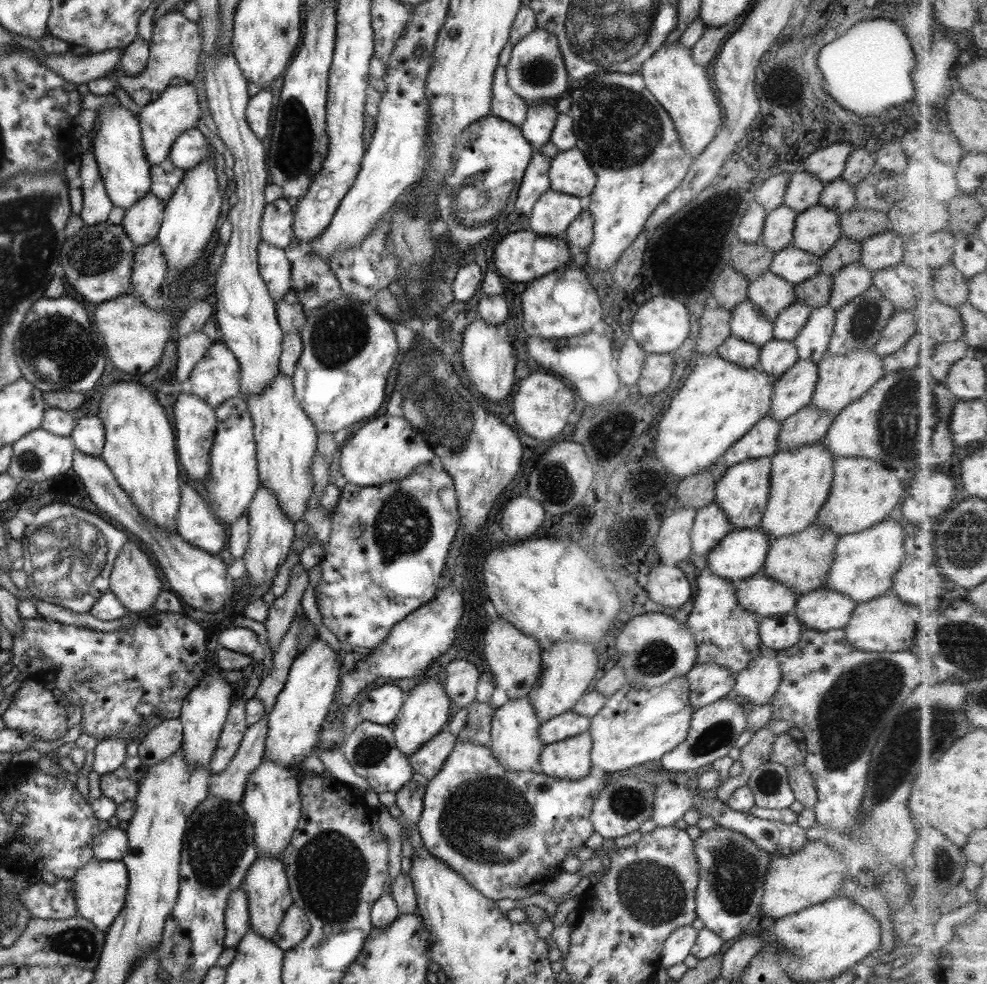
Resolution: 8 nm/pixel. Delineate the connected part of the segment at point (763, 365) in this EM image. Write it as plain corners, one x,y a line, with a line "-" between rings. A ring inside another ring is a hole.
771,338
769,342
765,342
761,346
759,352
757,368
777,378
788,368
791,368
798,359
793,340
787,342
787,340

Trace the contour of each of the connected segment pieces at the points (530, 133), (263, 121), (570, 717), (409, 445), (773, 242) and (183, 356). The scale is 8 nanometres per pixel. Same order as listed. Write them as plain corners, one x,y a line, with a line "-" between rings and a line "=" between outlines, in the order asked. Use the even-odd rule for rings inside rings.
545,102
529,104
525,120
519,127
523,138
529,142
533,151
538,151
540,146
549,142
556,120
557,112
553,106
=
262,88
255,95
250,96
246,104
244,115
248,127
259,140
265,138
265,134
269,132
271,100
273,100
273,94
270,89
=
567,711
539,725
539,740
543,745
575,736
589,730
590,718
=
380,416
367,422
340,447
339,473
355,486
377,486
408,476
417,466
429,463
435,453
407,420
=
779,204
775,210
766,213
759,242
765,248
773,250
774,254
789,246
796,214
795,210
783,204
=
202,329
180,336
177,342
177,362
175,367
175,380
186,382
195,363
203,358
208,346
213,342

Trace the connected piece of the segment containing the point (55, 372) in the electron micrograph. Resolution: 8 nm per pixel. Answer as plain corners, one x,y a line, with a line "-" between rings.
67,296
65,298
39,298
27,312
27,318
23,320
17,336
19,338
15,338
15,354
19,354
17,363
21,368
22,377
41,393
87,392
95,386
95,382
103,374
103,366
105,366
103,364
105,362
103,338
98,330
93,328
93,324
87,321
87,315
80,300
73,300

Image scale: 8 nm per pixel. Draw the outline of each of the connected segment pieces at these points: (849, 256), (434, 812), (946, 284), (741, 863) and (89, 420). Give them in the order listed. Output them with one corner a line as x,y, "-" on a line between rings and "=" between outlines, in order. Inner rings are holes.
839,237
837,242
825,252
820,261
818,272
820,274
834,275
839,268
851,264
860,259
860,242
849,237
=
456,739
455,745
453,745
453,749
451,749
451,753
447,755
447,759
445,759
445,762
443,763
443,767
441,767
439,772
433,775
424,786
422,811
416,825
423,847
431,853
431,856
437,857
439,861
443,861
444,866
449,866
456,874
459,874
469,886
478,890
484,898
489,898
493,901
504,898
523,900
527,896
539,893
540,889
547,882
552,881
554,876
544,876
546,872
548,872
548,869
551,866
557,867
571,848
579,848
579,846
584,844
587,838
591,836
591,833
594,830
590,822
590,810
599,791
603,790
603,786
607,786
607,783
607,776
592,776
590,773
579,780
568,781
545,776
538,770
509,770
503,767
503,765
491,755
491,751
487,746
477,744
471,739
=
952,262
934,269
935,300
957,308
968,302
970,288
963,272
=
713,825
710,829
701,830
692,842
695,861
699,863
694,903
696,918
721,941
742,936
743,928
759,914
764,875
773,855
763,852
743,834
723,826
=
85,416
76,420
70,431
73,446
86,456
100,457
105,441
103,424
95,416

